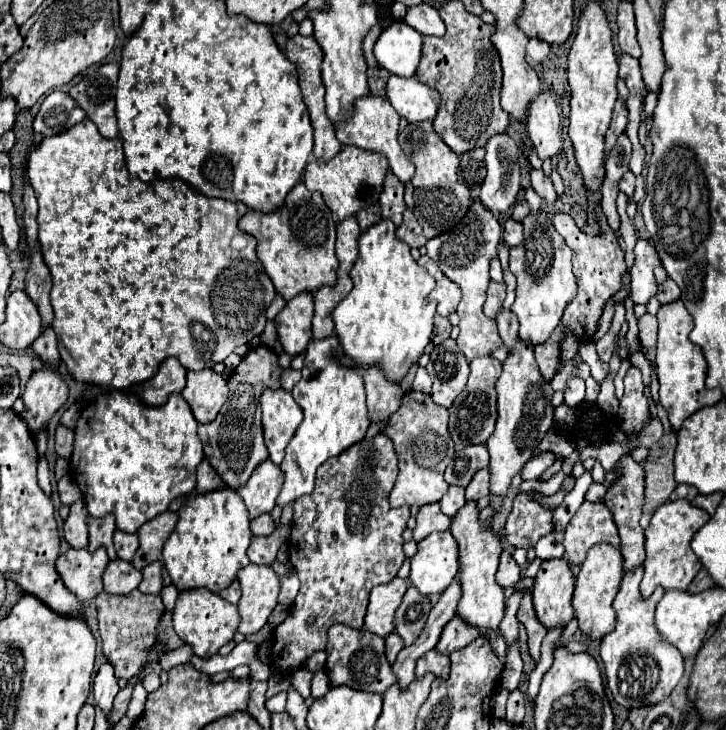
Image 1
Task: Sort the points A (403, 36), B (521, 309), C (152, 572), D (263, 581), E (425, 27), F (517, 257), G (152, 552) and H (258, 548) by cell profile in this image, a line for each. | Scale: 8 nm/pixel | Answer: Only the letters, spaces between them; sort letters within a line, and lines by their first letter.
A
B F
C
D
E
G
H

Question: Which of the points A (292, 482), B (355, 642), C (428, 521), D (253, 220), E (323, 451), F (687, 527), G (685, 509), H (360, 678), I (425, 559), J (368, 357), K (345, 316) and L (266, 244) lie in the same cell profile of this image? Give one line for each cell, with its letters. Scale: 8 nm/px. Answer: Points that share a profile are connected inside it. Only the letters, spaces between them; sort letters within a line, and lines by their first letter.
A E
B H
C
D L
F G
I
J K

